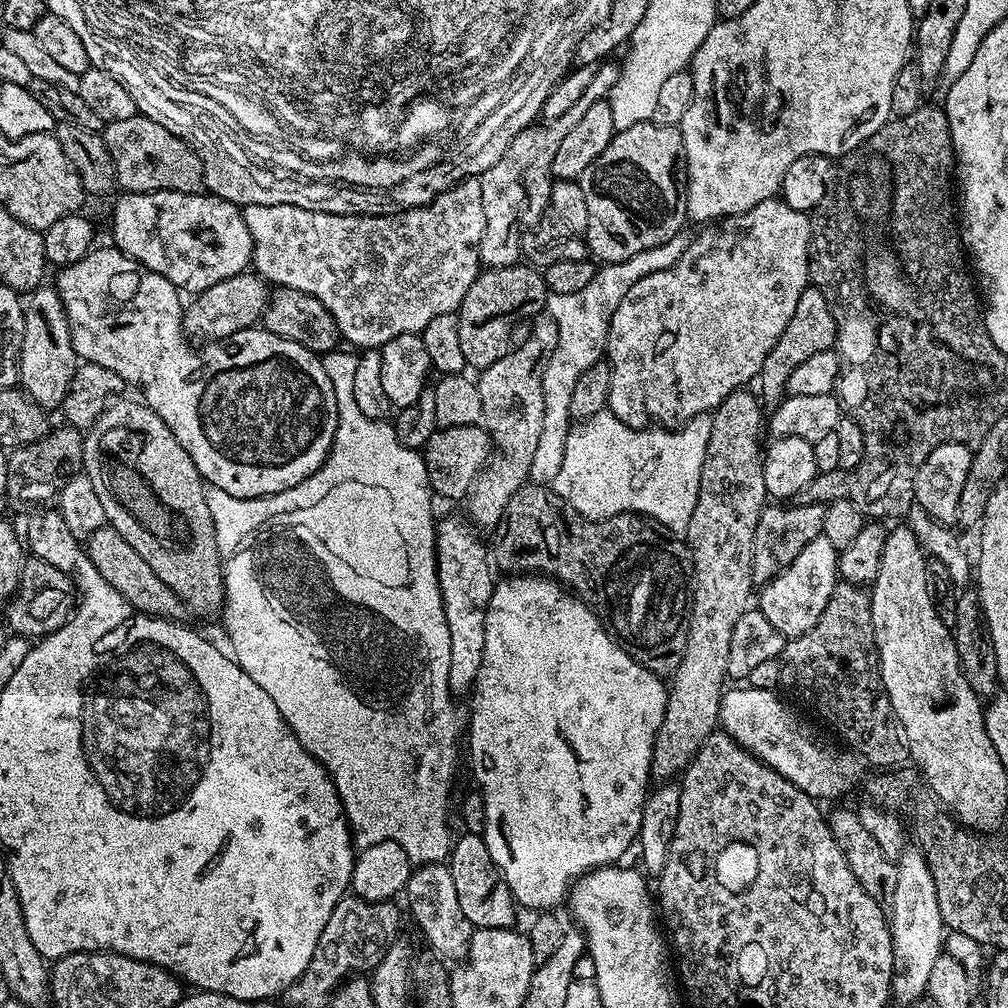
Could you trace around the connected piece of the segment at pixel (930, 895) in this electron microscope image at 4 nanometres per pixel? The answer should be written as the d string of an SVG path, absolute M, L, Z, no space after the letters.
M905 847L898 857L896 869L898 878L894 886L894 894L890 901L890 927L892 930L892 953L894 966L892 967L892 994L891 999L900 1004L912 1004L919 996L923 997L928 991L930 970L934 962L942 954L946 929L942 916L938 914L938 894L934 890L934 878L930 874L928 864L924 860L923 852L915 847Z

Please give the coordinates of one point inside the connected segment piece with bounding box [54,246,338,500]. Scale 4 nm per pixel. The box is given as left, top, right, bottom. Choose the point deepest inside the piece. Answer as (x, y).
(257, 412)

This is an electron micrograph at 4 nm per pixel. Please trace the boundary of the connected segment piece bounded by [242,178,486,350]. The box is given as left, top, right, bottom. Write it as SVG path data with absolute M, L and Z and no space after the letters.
M476 178L462 180L450 190L438 194L428 204L423 204L420 208L399 212L396 215L343 216L334 213L315 213L314 210L299 209L298 206L286 204L246 205L242 211L246 230L250 230L250 238L252 239L252 264L255 271L263 276L269 285L302 290L306 294L318 298L318 302L322 302L322 306L326 306L326 310L330 310L341 337L345 341L349 340L350 343L357 344L357 346L352 346L360 350L379 350L386 342L390 342L390 338L398 338L402 334L410 334L411 332L417 334L423 332L424 327L433 318L438 318L438 314L456 312L462 298L466 298L466 290L470 290L474 278L479 276L482 271L480 243L482 242L482 234L486 230L486 214L482 210L482 186L479 179Z

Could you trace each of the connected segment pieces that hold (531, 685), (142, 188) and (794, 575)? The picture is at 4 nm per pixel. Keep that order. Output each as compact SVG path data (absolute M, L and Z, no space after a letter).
M512 574L504 581L497 583L490 594L490 606L486 610L486 650L482 650L482 666L478 666L478 678L476 683L472 685L470 693L470 701L472 700L472 717L468 720L468 756L472 759L472 772L476 775L478 791L484 798L485 802L485 828L484 841L486 842L486 850L490 852L490 858L494 862L494 866L500 872L500 877L506 882L506 886L512 892L512 897L521 909L536 908L535 910L556 910L565 903L566 897L573 883L585 876L587 872L591 872L594 868L602 868L612 866L617 863L616 860L628 847L637 843L640 835L640 823L644 817L644 802L650 791L650 773L652 771L652 747L656 745L656 735L664 721L664 711L668 705L668 688L665 681L657 676L655 672L646 670L637 660L628 653L627 648L612 635L611 631L606 627L603 620L593 612L590 606L581 606L576 604L576 600L568 600L568 596L562 594L562 586L552 577L543 574Z
M137 114L122 122L107 122L102 129L106 150L114 162L117 185L124 192L195 192L204 188L203 162L188 140L149 116Z
M824 535L806 542L802 554L778 573L769 584L763 585L758 592L758 611L786 638L806 634L822 618L830 594L834 594L838 583L838 550Z

